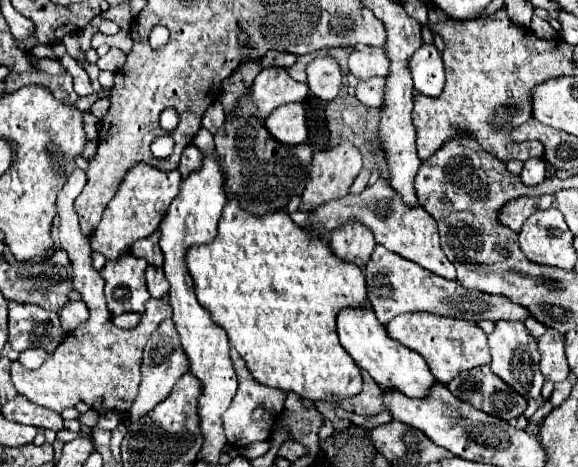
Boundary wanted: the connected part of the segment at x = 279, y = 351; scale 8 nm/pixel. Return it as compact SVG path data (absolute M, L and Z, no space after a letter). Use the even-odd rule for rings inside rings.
M229 198L219 220L217 236L209 244L187 250L187 268L195 282L197 300L227 332L231 346L243 356L255 380L295 392L301 398L327 402L353 396L361 390L359 366L339 344L335 318L345 306L365 306L365 276L359 266L337 258L327 240L295 224L287 210L255 216L247 214L235 198Z

